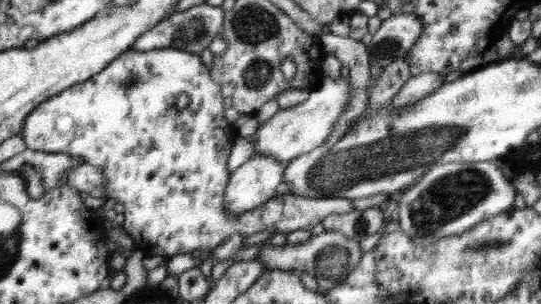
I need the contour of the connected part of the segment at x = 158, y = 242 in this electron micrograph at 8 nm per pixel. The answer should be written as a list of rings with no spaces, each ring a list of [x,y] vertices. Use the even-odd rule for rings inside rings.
[[[186,49],[127,50],[91,79],[47,99],[32,111],[23,123],[21,136],[27,149],[82,156],[85,162],[100,166],[106,180],[103,192],[123,204],[120,224],[133,240],[133,249],[141,250],[145,257],[208,254],[234,234],[250,236],[267,228],[273,228],[273,235],[311,230],[330,214],[354,210],[349,199],[275,194],[253,212],[226,212],[225,192],[231,176],[226,164],[239,135],[223,116],[221,86],[211,80],[212,76],[198,53]]]

